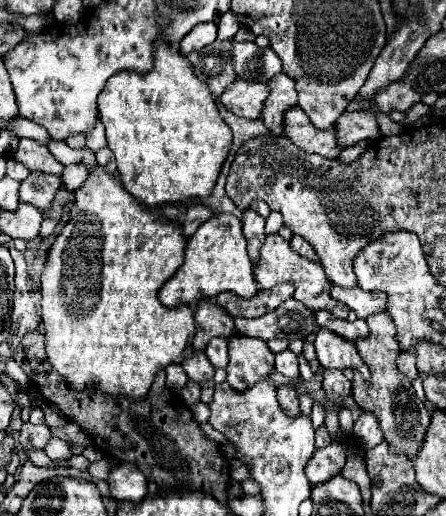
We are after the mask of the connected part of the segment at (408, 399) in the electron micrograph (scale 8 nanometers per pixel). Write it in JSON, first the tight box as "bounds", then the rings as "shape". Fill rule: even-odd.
{"bounds":[352,309,430,457],"shape":[[[388,309],[372,313],[370,317],[366,317],[366,323],[370,327],[370,335],[366,339],[356,339],[354,343],[358,347],[362,361],[366,361],[370,369],[370,383],[366,383],[366,379],[362,379],[358,371],[354,371],[354,381],[352,381],[354,401],[364,411],[372,411],[378,417],[380,429],[384,431],[384,439],[390,443],[390,449],[394,453],[398,451],[412,457],[416,455],[416,451],[424,441],[424,433],[430,423],[430,413],[426,411],[424,403],[416,397],[410,379],[406,379],[406,375],[402,375],[402,371],[398,371],[396,367],[396,357],[400,353],[400,347],[394,339],[396,329],[388,315]]]}

